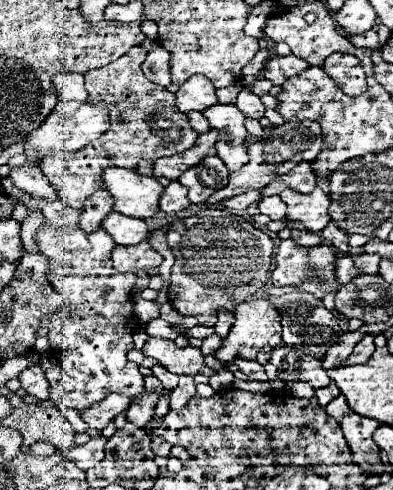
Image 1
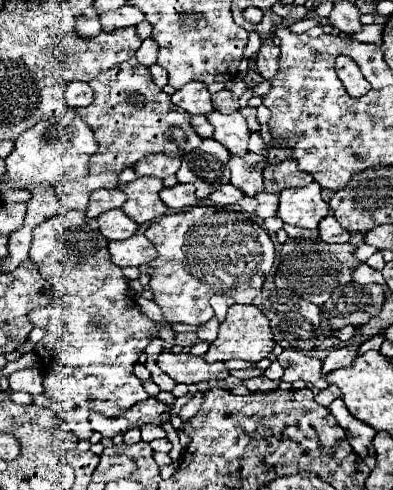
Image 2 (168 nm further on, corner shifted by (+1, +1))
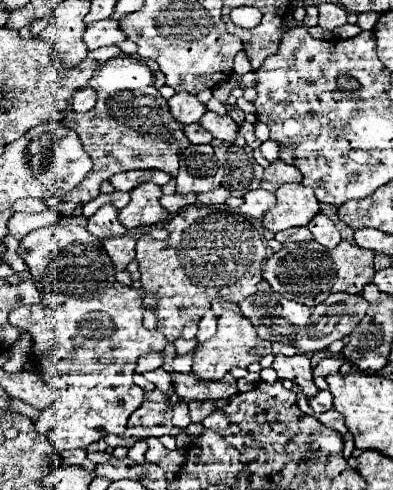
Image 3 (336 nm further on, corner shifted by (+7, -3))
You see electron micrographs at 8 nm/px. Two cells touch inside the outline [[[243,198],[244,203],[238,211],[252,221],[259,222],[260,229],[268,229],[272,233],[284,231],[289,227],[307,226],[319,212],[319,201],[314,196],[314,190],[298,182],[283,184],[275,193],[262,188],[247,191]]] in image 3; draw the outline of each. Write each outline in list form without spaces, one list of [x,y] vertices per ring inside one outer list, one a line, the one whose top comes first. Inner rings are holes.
[[[298,182],[281,185],[275,196],[276,203],[260,220],[260,229],[278,233],[289,227],[307,226],[319,212],[314,190]]]
[[[258,188],[252,191],[247,191],[243,195],[244,203],[239,207],[238,211],[254,222],[260,222],[262,217],[274,207],[276,203],[275,193],[265,191]]]

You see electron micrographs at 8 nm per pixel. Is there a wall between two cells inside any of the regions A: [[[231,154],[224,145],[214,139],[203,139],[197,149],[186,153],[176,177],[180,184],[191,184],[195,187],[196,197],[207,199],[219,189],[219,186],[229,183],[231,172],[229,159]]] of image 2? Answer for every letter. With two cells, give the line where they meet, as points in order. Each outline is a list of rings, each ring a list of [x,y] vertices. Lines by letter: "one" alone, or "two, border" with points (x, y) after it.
A: one

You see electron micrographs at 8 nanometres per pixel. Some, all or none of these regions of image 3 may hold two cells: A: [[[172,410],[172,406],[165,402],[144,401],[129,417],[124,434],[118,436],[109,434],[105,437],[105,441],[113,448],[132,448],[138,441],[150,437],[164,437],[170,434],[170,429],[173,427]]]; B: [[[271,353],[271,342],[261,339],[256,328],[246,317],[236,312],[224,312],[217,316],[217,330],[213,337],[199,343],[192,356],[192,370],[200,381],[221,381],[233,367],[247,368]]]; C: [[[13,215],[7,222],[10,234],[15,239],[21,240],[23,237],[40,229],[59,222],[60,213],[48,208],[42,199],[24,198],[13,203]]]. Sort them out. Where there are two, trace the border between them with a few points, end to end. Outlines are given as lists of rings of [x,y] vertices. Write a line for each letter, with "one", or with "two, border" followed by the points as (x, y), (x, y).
A: one
B: one
C: two, border (48, 209), (40, 212), (13, 212)

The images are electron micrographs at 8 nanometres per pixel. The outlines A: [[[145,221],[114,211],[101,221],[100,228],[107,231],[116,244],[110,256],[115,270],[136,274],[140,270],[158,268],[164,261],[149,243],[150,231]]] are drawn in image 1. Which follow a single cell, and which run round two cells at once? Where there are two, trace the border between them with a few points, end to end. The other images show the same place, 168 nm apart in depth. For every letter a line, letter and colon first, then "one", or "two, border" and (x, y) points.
A: two, border (147, 239), (142, 239), (132, 245), (116, 245)

